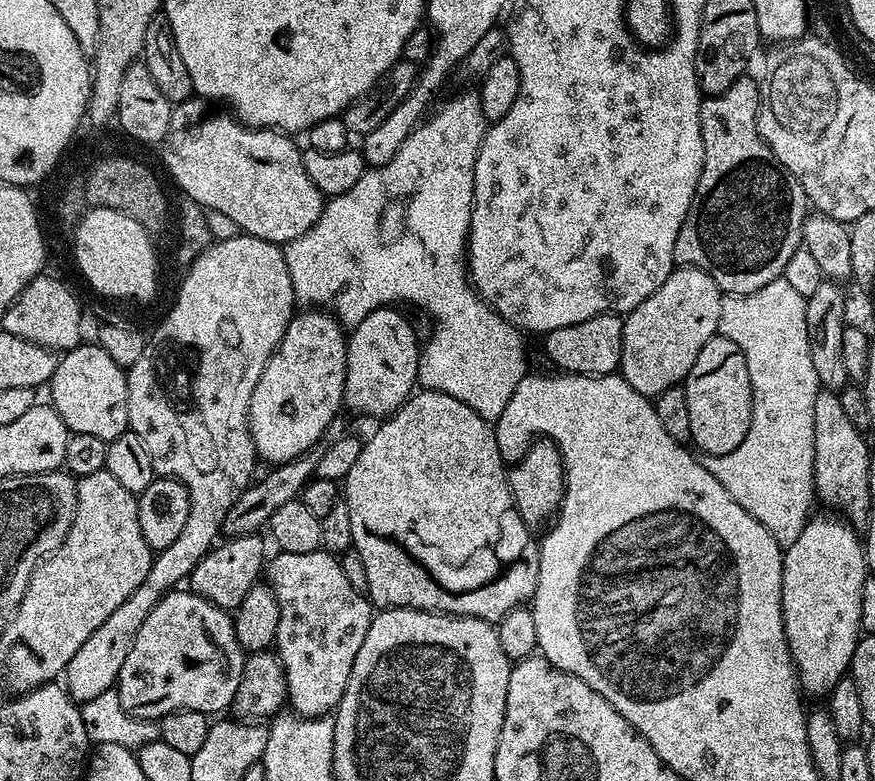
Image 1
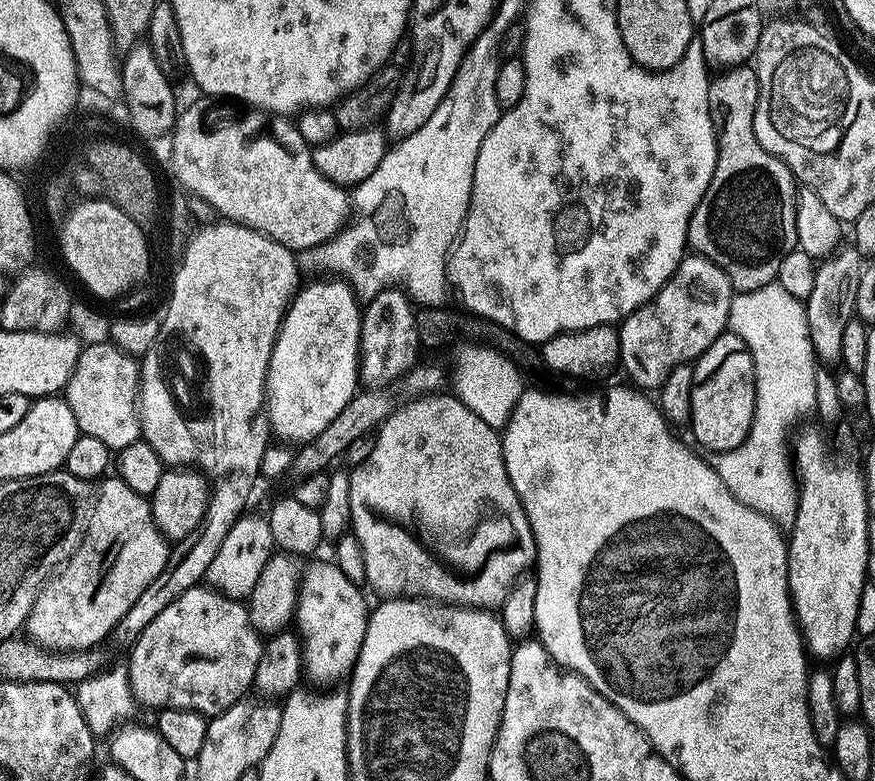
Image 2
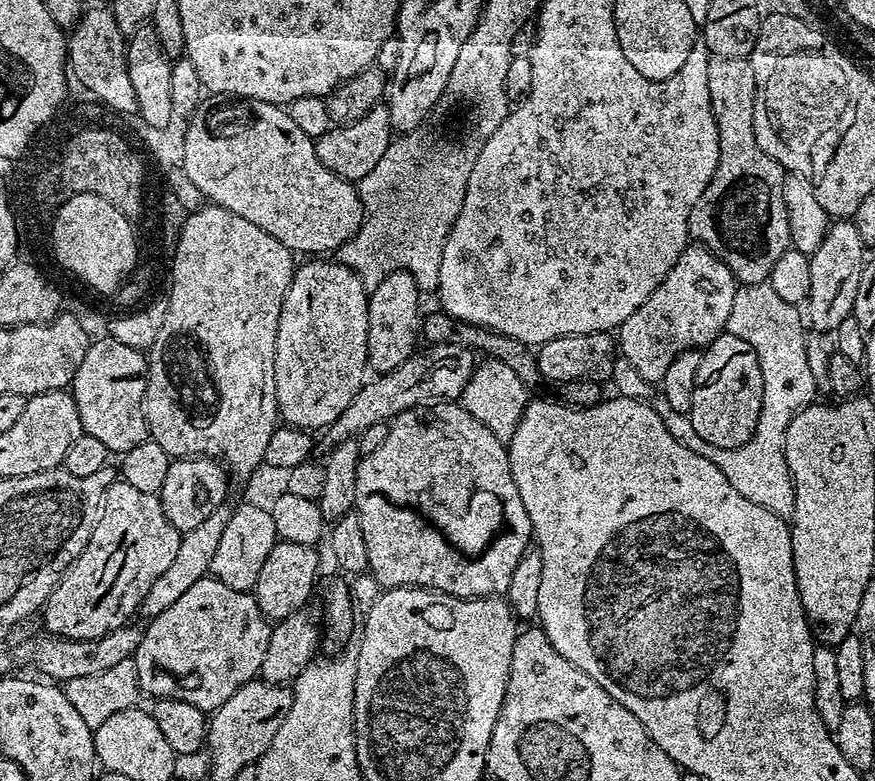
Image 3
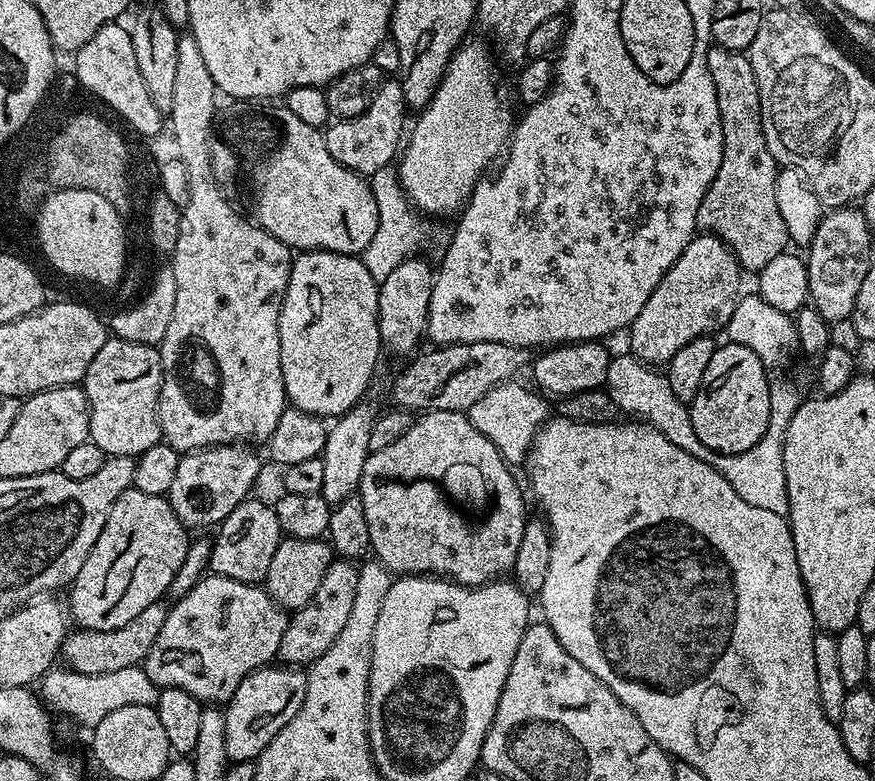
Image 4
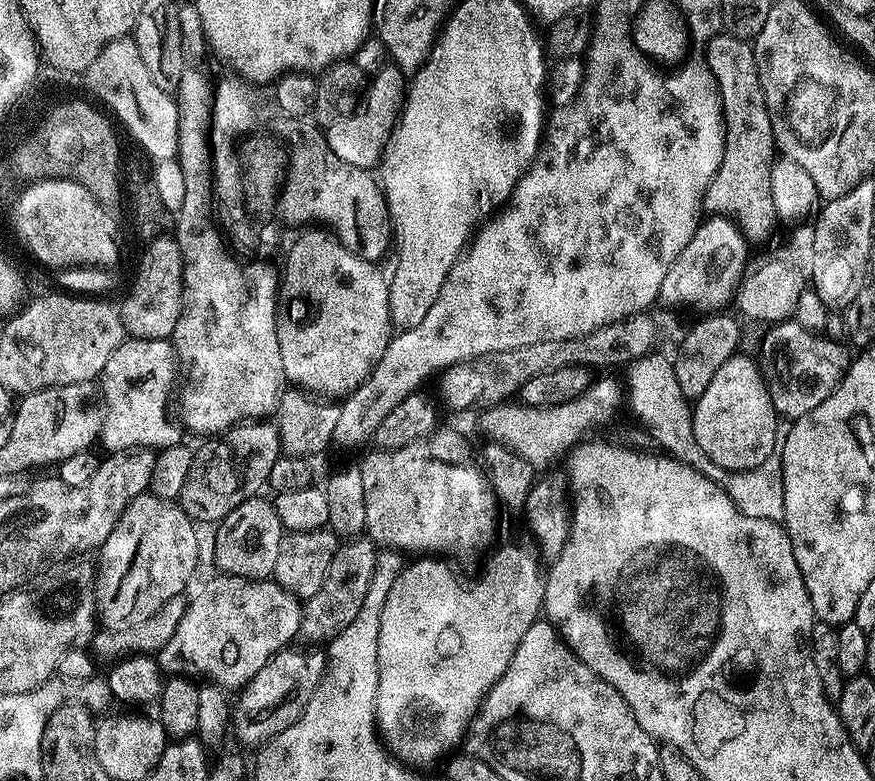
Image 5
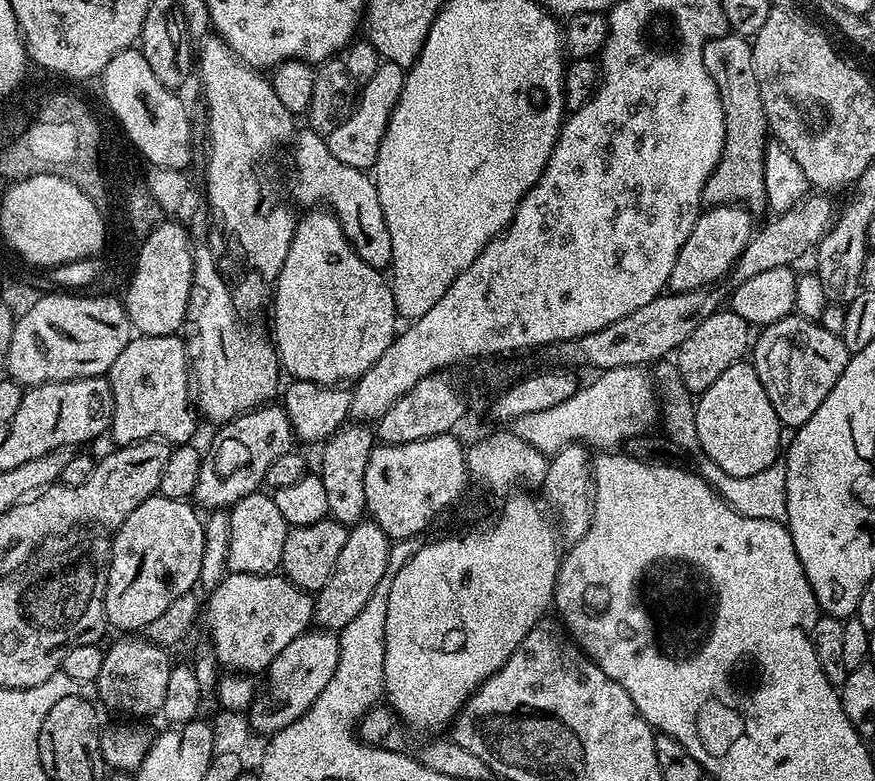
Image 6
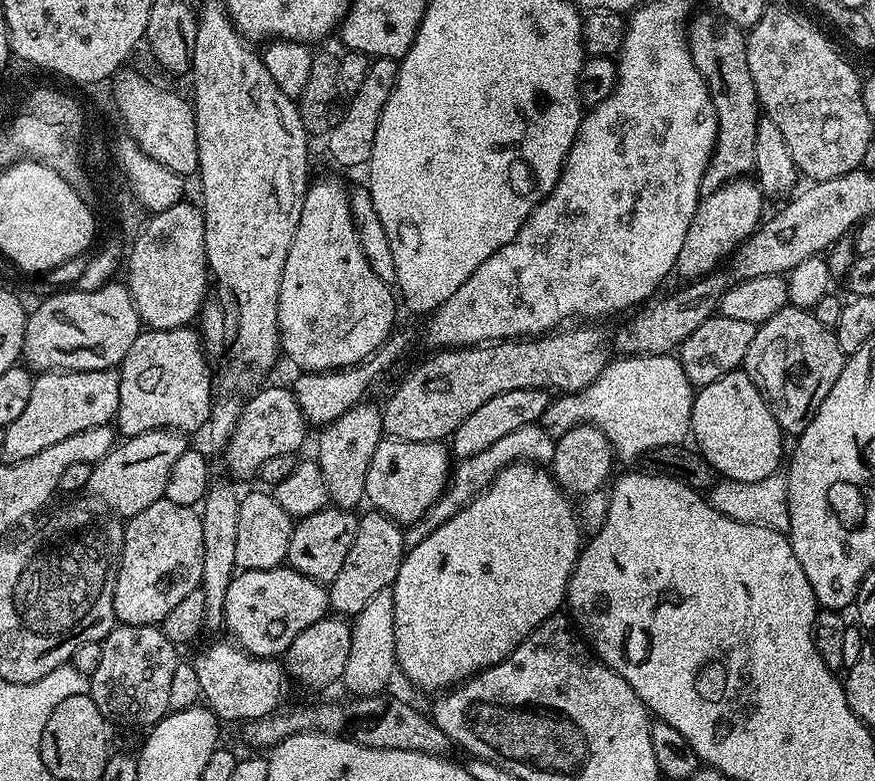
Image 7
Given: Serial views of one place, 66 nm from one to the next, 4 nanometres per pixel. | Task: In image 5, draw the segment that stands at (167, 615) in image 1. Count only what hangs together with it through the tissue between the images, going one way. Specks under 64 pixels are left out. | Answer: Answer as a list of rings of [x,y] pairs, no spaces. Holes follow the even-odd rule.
[[[216,574],[196,597],[188,600],[188,609],[173,637],[158,653],[160,671],[199,678],[225,690],[243,689],[274,654],[285,651],[291,645],[288,643],[299,637],[301,611],[301,601],[271,578],[247,580]]]

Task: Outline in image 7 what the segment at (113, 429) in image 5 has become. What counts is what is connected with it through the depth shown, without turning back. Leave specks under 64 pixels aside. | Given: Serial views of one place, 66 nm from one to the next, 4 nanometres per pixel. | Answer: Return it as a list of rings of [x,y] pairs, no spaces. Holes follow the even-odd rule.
[[[195,327],[141,331],[118,366],[120,385],[114,424],[119,435],[127,438],[159,428],[185,434],[197,432],[210,418],[214,395],[214,380],[212,384],[212,372],[204,355],[204,341]]]

